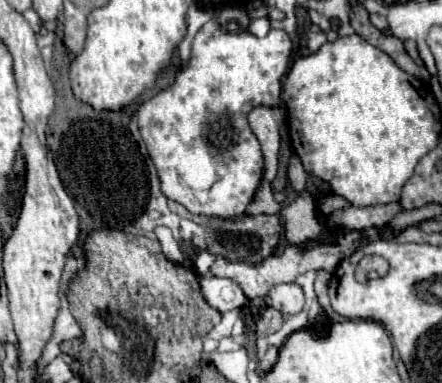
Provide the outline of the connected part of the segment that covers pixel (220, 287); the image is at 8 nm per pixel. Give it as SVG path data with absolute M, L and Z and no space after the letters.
M203 276L201 278L201 292L209 306L213 306L219 312L227 312L233 308L243 308L249 304L249 298L245 296L243 288L229 278L217 278L217 276Z

